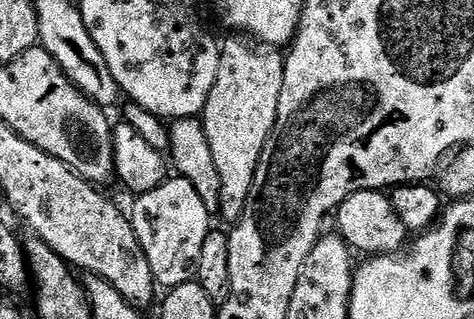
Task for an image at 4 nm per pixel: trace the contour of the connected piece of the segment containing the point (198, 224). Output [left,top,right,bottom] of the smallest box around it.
[130,177,210,289]

